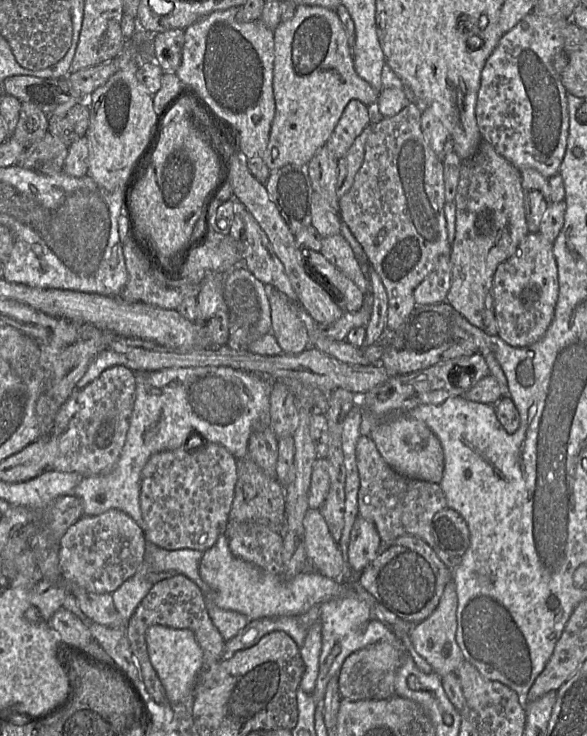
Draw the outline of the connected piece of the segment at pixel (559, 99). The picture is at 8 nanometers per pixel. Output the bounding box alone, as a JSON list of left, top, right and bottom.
[475,13,570,179]

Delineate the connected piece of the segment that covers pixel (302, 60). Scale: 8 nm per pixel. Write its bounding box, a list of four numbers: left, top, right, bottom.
[264,5,380,170]

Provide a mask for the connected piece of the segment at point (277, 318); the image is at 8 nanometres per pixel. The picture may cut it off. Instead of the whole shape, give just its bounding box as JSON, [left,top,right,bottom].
[264,284,309,354]

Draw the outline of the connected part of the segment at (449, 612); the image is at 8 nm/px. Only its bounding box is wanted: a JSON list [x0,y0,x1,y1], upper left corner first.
[410,579,463,678]

